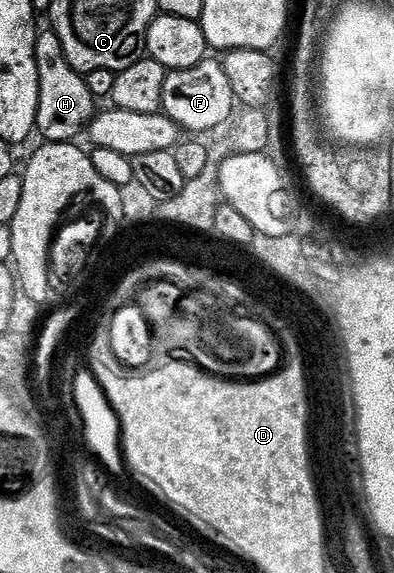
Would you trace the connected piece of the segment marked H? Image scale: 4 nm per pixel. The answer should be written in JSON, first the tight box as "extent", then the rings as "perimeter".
{"extent":[35,27,97,143],"perimeter":[[[47,27],[47,30],[40,32],[35,38],[35,58],[37,59],[37,79],[39,80],[39,106],[37,107],[37,119],[35,120],[35,128],[37,130],[38,136],[43,136],[42,140],[47,143],[54,143],[57,141],[66,141],[68,143],[74,142],[76,140],[75,136],[79,132],[86,130],[90,126],[93,118],[97,113],[97,100],[89,93],[88,87],[84,81],[84,74],[77,73],[75,68],[70,65],[70,63],[65,59],[65,51],[61,47],[61,39],[55,34],[54,28]]]}

